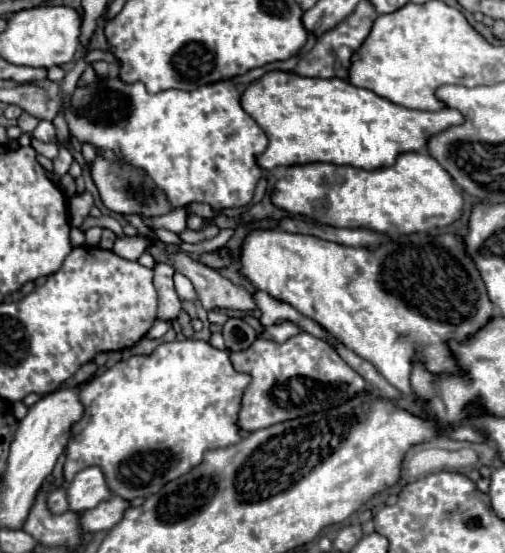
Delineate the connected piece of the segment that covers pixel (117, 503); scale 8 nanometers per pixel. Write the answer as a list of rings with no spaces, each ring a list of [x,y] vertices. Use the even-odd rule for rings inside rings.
[[[114,495],[110,501],[102,501],[98,507],[80,513],[80,527],[86,533],[98,533],[112,529],[120,519],[122,513],[128,509],[128,501]]]

